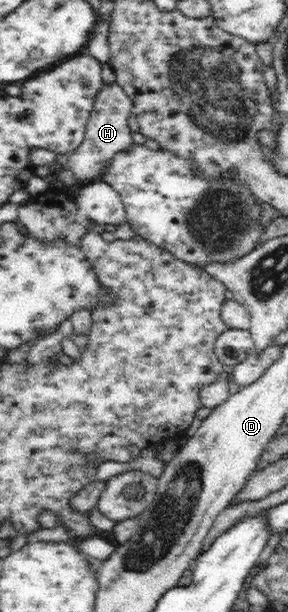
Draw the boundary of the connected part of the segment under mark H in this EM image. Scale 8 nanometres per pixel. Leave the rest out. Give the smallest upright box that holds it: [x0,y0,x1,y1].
[66,83,134,183]

